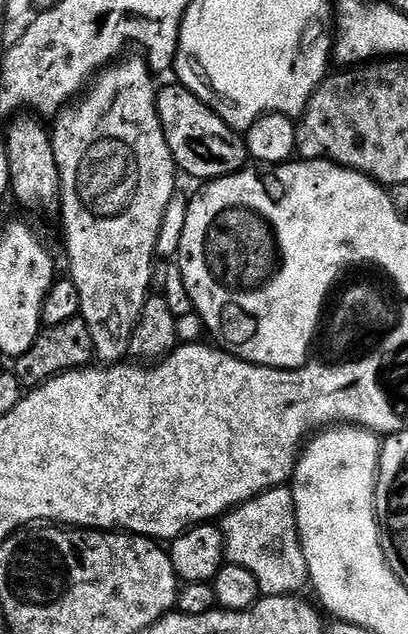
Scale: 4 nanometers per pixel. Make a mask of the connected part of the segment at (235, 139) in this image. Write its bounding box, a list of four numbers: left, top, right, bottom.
[156,85,249,180]

